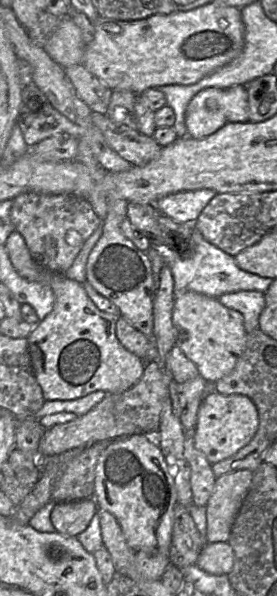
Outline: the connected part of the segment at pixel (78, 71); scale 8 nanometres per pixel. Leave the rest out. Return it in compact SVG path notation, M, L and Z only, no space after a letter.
M81 63L64 68L77 96L86 103L92 112L106 114L112 90L103 85Z

